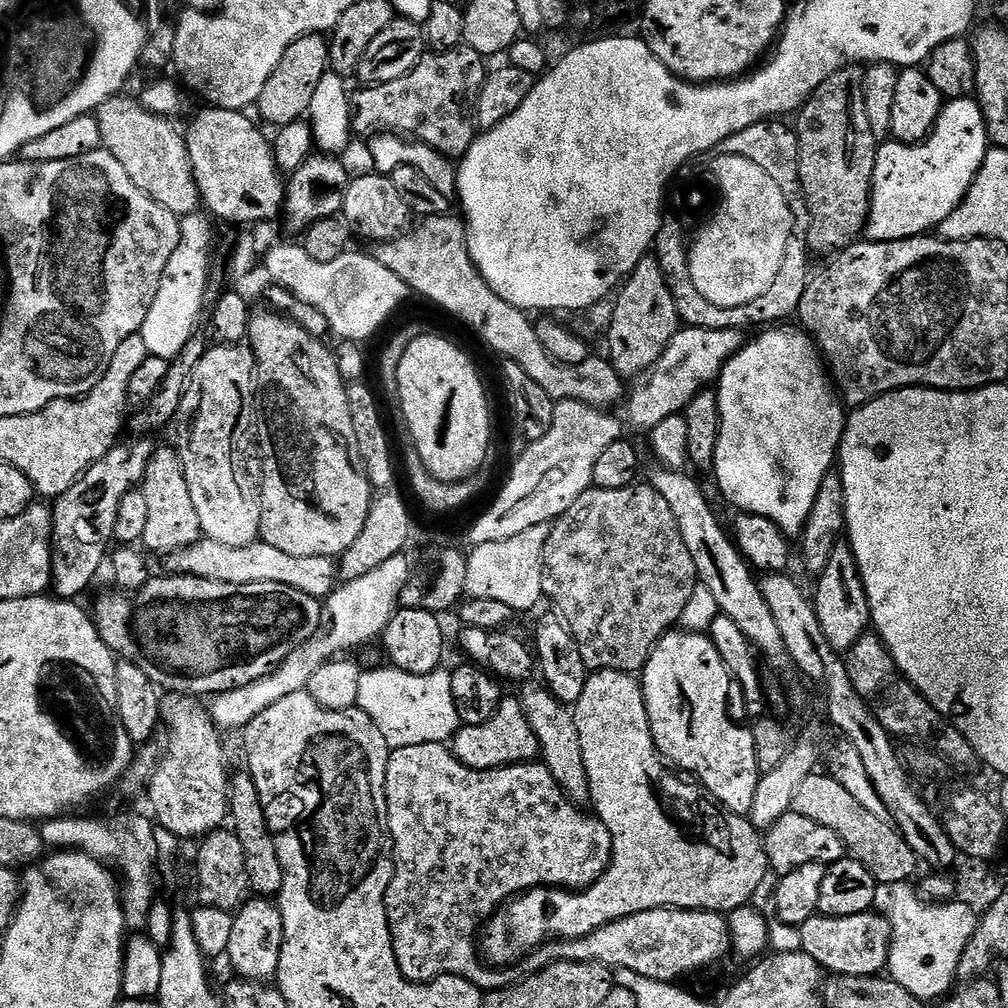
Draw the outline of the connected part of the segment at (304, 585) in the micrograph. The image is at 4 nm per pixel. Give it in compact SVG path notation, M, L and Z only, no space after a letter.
M202 538L181 552L170 552L163 557L169 573L178 576L197 576L214 582L246 586L250 582L278 582L278 586L294 586L302 594L326 598L338 587L338 564L331 556L326 558L301 558L286 554L263 542L242 546L222 546L222 542Z

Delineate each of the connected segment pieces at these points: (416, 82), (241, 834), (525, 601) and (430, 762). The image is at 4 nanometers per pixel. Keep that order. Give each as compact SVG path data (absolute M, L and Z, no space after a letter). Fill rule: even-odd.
M461 46L451 48L448 52L432 52L425 54L410 70L410 74L402 74L402 78L394 78L394 82L369 84L360 86L351 93L352 130L357 137L371 137L373 134L390 132L438 150L443 156L463 158L470 150L478 135L476 123L476 103L484 85L486 75L485 57L479 56L473 48Z
M247 770L231 773L228 803L231 827L235 831L238 842L242 842L242 854L246 854L249 889L260 898L279 897L282 890L282 862L278 862L276 837L272 835L272 828L268 825L266 810L258 794L258 786Z
M552 524L530 526L523 534L515 538L506 538L502 542L486 542L475 545L467 553L466 593L471 599L491 598L493 602L502 602L510 606L513 613L528 612L536 603L544 600L542 590L542 550L546 538L550 538Z
M447 743L406 746L402 749L391 749L386 766L386 806L388 807L388 825L392 835L392 850L396 861L396 869L392 875L390 886L386 890L386 918L390 926L390 934L394 942L394 958L398 958L398 966L402 974L413 984L428 984L439 976L461 976L481 990L495 990L509 987L521 979L521 969L516 966L498 968L489 966L478 951L478 933L488 917L502 904L508 903L521 892L531 888L563 888L565 890L583 890L593 884L608 868L612 861L612 835L610 830L595 815L584 813L583 807L569 800L568 795L560 789L558 782L550 774L543 762L527 764L508 764L504 768L490 770L474 770L466 766L453 754Z

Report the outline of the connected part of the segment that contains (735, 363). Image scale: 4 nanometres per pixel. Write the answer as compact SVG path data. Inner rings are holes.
M772 326L761 334L757 340L749 339L744 347L736 351L726 362L726 366L720 372L718 387L715 389L720 407L720 433L718 434L718 450L716 451L716 466L714 477L720 492L740 512L750 514L762 514L762 518L770 518L784 531L789 538L796 538L803 533L808 525L810 510L814 510L814 498L818 498L818 486L822 486L822 478L833 471L838 460L840 450L840 439L844 436L844 425L846 423L846 408L842 403L833 381L830 379L829 369L816 341L807 332L796 328L784 328L788 326Z

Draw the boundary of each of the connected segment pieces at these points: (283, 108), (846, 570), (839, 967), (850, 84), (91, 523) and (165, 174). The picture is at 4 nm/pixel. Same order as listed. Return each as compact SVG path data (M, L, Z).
M320 34L298 38L298 42L294 42L286 54L282 54L282 62L278 62L274 74L266 78L266 86L262 86L262 94L254 105L255 111L260 111L259 119L265 125L272 124L276 128L305 119L314 90L329 70L328 40Z
M841 542L834 546L830 562L826 562L826 570L819 572L817 580L820 581L816 584L814 603L818 623L822 625L822 634L826 634L826 642L830 642L830 646L837 654L847 654L850 646L854 646L854 642L858 642L858 638L869 631L872 619L860 571L848 543Z
M873 910L846 918L814 915L798 929L799 951L810 954L825 973L838 976L879 976L888 967L892 927L883 914Z
M849 66L838 70L830 78L826 78L826 82L822 82L822 86L818 86L818 90L814 90L814 94L804 103L804 107L800 109L795 117L794 127L796 129L796 137L798 138L798 166L800 167L800 190L804 198L804 206L806 209L806 221L808 220L808 229L806 235L808 237L809 253L829 252L835 254L849 248L852 244L857 243L856 236L865 231L866 221L868 218L868 209L872 206L872 179L874 178L874 170L876 169L876 150L878 141L874 138L874 130L870 130L870 122L866 119L866 100L862 98L862 82L864 81L864 68L860 66Z
M148 438L132 439L136 440L130 441L129 444L117 443L116 447L111 448L101 460L94 462L94 466L90 466L90 470L86 470L86 474L82 474L82 478L78 478L78 482L74 482L70 490L66 490L66 494L55 497L51 505L52 582L50 588L59 599L75 601L80 598L76 596L82 595L91 586L92 579L99 574L103 564L105 567L106 557L110 552L108 544L113 543L114 521L118 519L118 502L126 498L128 492L139 489L143 485L146 466L152 457L154 444L151 444L148 441L151 439Z
M124 94L105 101L94 115L98 130L102 130L104 151L114 154L114 158L122 162L126 174L130 174L130 182L134 182L138 190L154 198L158 206L166 206L166 210L175 216L195 216L201 211L200 191L194 182L184 132L176 129L169 117L154 115L139 99L127 100Z

